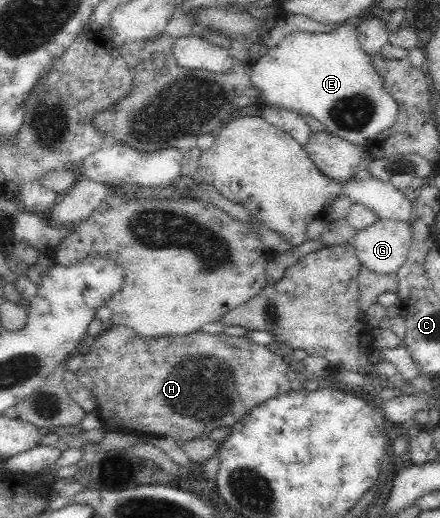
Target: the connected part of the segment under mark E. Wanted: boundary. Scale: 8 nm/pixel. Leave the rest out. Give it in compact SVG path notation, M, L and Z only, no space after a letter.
M356 20L345 22L329 32L293 32L251 64L250 79L253 87L263 96L264 106L289 110L297 115L308 115L319 121L331 133L357 146L368 146L379 133L396 122L397 102L383 88L383 77L371 65L371 57L363 52L358 41Z

